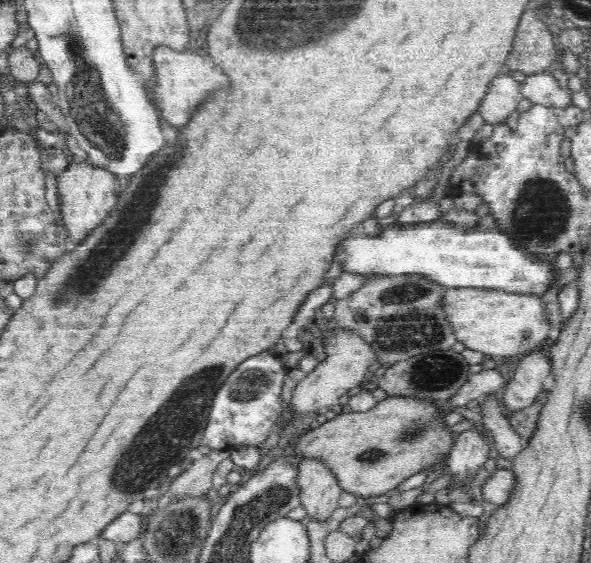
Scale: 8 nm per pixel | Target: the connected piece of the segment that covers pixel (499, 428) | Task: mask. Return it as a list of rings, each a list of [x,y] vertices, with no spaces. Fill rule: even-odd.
[[[488,393],[488,398],[481,407],[484,427],[490,431],[490,440],[500,458],[513,460],[526,446],[526,441],[517,437],[509,429],[507,415],[502,404],[494,398],[493,393]]]

